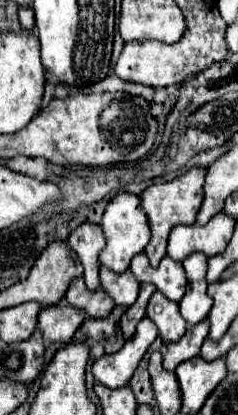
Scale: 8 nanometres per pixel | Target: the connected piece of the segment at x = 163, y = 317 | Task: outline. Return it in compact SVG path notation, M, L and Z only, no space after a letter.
M154 292L148 302L148 318L156 324L160 338L166 344L178 342L186 332L186 322L178 312L178 304L164 300L160 292Z

